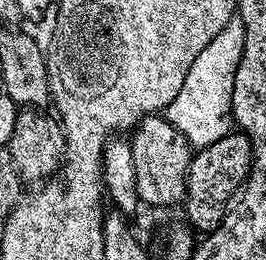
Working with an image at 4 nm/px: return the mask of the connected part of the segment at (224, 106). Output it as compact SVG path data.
M233 18L225 30L221 30L221 34L217 34L217 38L213 38L213 42L209 42L201 54L197 54L193 66L189 66L189 74L185 74L185 86L177 90L177 98L173 98L173 102L169 102L165 109L167 121L187 139L192 149L209 146L233 130L233 84L244 42L243 24L238 18Z

